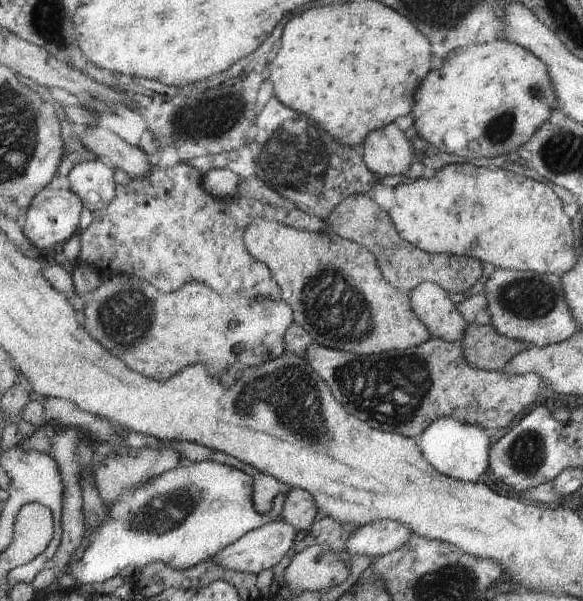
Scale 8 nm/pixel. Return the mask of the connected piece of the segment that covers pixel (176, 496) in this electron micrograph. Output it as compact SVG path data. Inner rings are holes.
M218 461L183 463L178 468L152 478L138 490L128 490L116 504L110 505L110 514L102 522L101 528L89 528L86 540L74 554L68 571L81 585L104 584L119 574L152 564L168 562L178 570L194 569L220 552L242 540L250 532L270 524L283 516L288 495L280 494L275 499L274 508L268 514L258 512L255 503L256 482L250 474Z

